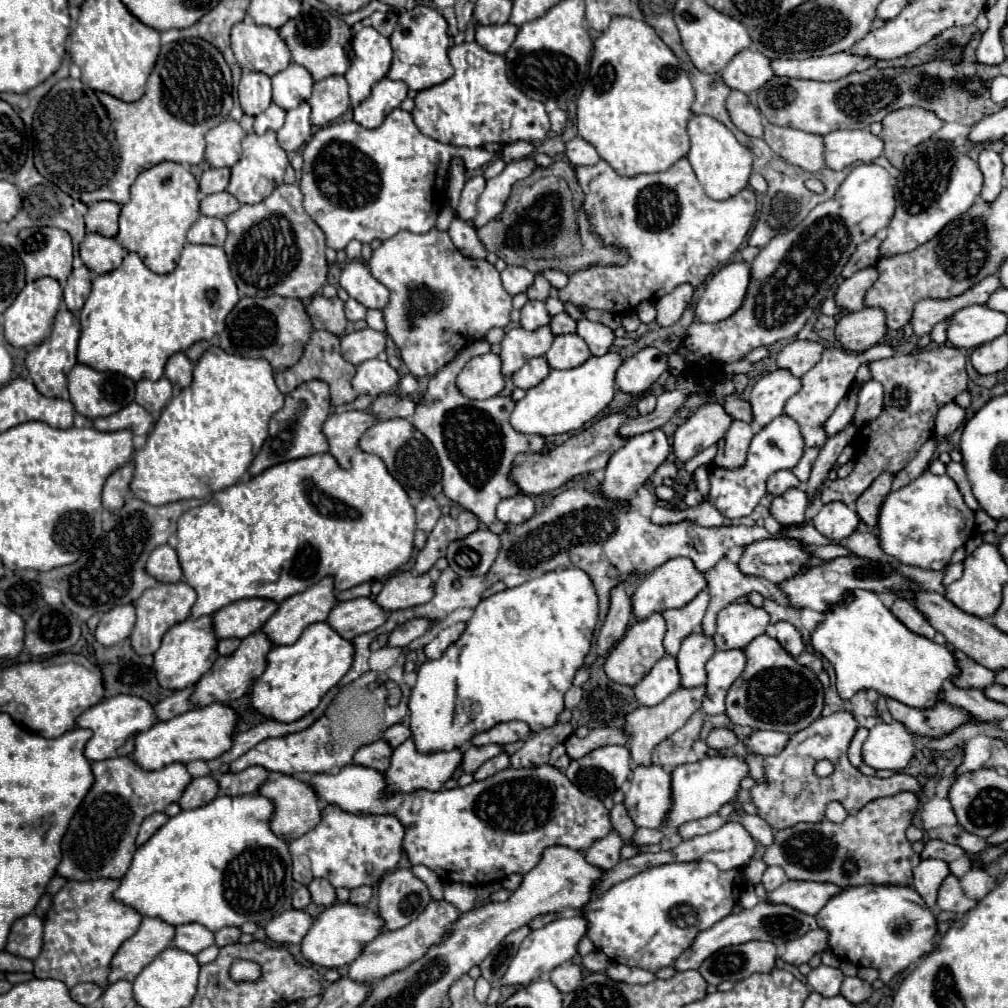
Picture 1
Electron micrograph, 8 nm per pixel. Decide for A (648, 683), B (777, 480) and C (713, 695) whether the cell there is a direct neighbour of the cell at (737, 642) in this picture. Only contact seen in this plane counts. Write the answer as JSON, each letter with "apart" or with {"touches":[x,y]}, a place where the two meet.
{"A":"apart","B":"apart","C":{"touches":[729,649]}}

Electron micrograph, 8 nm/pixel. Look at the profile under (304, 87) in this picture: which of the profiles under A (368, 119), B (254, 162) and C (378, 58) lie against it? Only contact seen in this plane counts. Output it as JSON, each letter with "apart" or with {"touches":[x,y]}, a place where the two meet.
{"A":"apart","B":"apart","C":"apart"}

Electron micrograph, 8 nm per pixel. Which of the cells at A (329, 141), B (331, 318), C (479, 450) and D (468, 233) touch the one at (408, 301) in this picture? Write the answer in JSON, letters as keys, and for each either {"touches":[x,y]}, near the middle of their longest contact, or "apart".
{"A":{"touches":[407,231]},"B":"apart","C":{"touches":[457,353]},"D":{"touches":[459,250]}}

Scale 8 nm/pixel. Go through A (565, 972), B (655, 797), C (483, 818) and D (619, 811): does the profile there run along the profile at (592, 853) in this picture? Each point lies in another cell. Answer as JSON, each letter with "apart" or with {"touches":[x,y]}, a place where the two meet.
{"A":"apart","B":"apart","C":{"touches":[595,842]},"D":{"touches":[619,835]}}

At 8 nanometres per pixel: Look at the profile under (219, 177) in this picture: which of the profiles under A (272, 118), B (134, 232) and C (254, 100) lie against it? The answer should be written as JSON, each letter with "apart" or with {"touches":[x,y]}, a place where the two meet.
{"A":"apart","B":{"touches":[198,186]},"C":"apart"}

